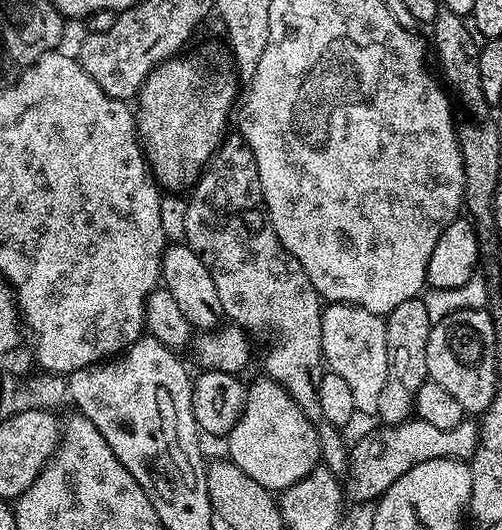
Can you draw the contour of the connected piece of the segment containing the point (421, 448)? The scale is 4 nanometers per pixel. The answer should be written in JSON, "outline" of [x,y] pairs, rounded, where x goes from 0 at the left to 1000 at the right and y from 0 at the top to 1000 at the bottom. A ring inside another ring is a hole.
{"outline":[[[827,785],[809,796],[783,804],[751,802],[751,811],[735,815],[727,826],[717,826],[697,849],[693,892],[689,896],[689,932],[703,940],[709,951],[741,951],[765,934],[769,921],[793,906],[793,898],[809,898],[817,883],[833,875],[849,875],[849,868],[875,864],[938,866],[952,845],[956,808],[946,794],[926,792],[912,808],[865,808],[865,800],[849,800]]]}

